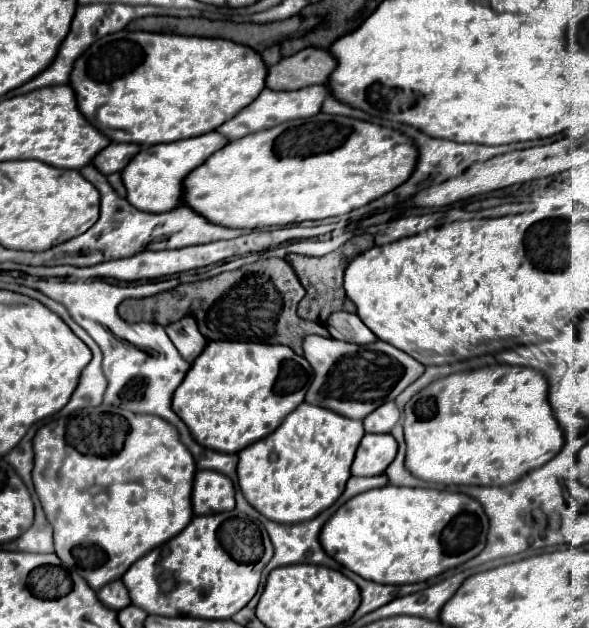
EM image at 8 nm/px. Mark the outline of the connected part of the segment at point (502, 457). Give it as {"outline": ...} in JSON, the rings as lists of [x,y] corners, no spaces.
{"outline":[[[489,365],[451,373],[417,391],[403,407],[403,433],[407,443],[405,467],[419,479],[443,485],[507,485],[551,461],[565,443],[563,429],[547,399],[547,379],[517,365]]]}

